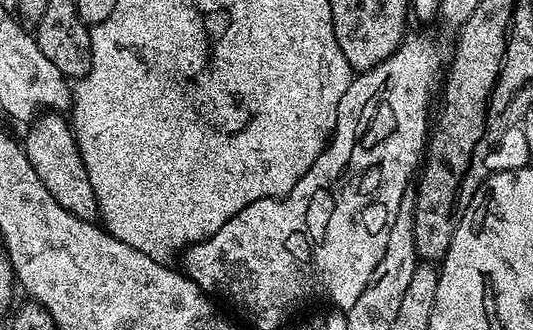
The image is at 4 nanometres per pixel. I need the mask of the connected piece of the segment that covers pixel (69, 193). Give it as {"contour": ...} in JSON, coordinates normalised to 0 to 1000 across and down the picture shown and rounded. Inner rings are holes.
{"contour":[[[88,333],[66,352],[51,415],[41,415],[43,464],[54,479],[62,515],[69,515],[69,539],[144,661],[173,673],[188,664],[186,603],[174,588],[174,564],[167,552],[167,527],[156,500],[148,445],[141,427],[139,385],[129,373],[124,348],[103,333]]]}

